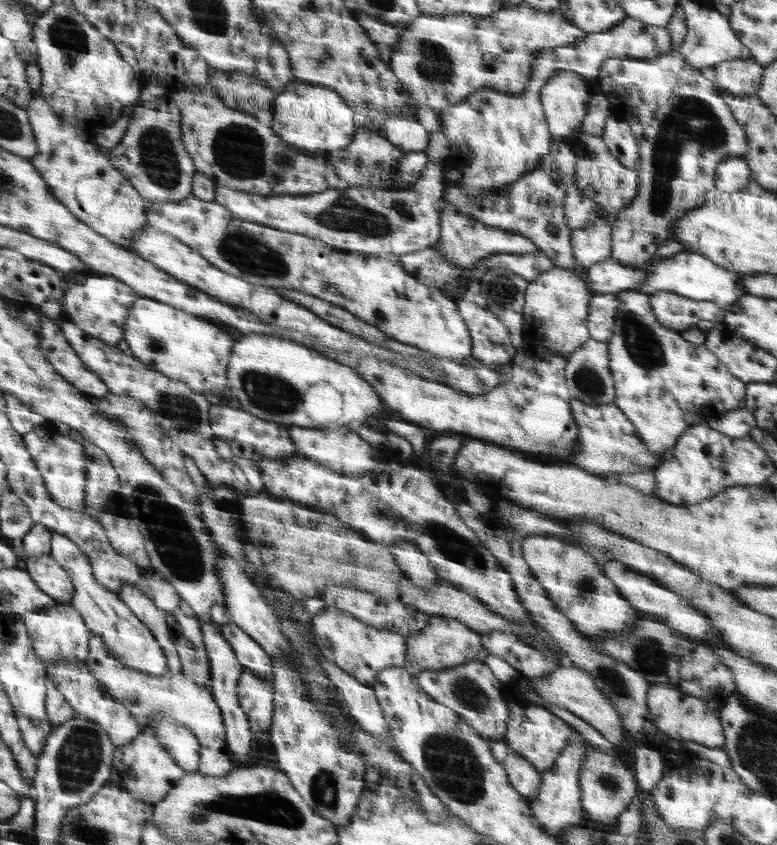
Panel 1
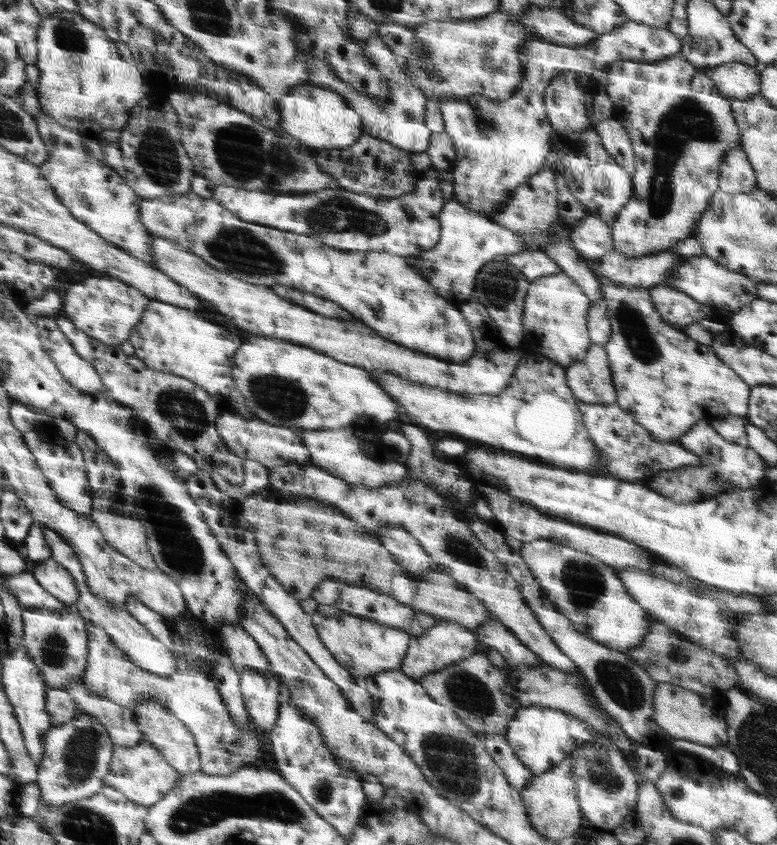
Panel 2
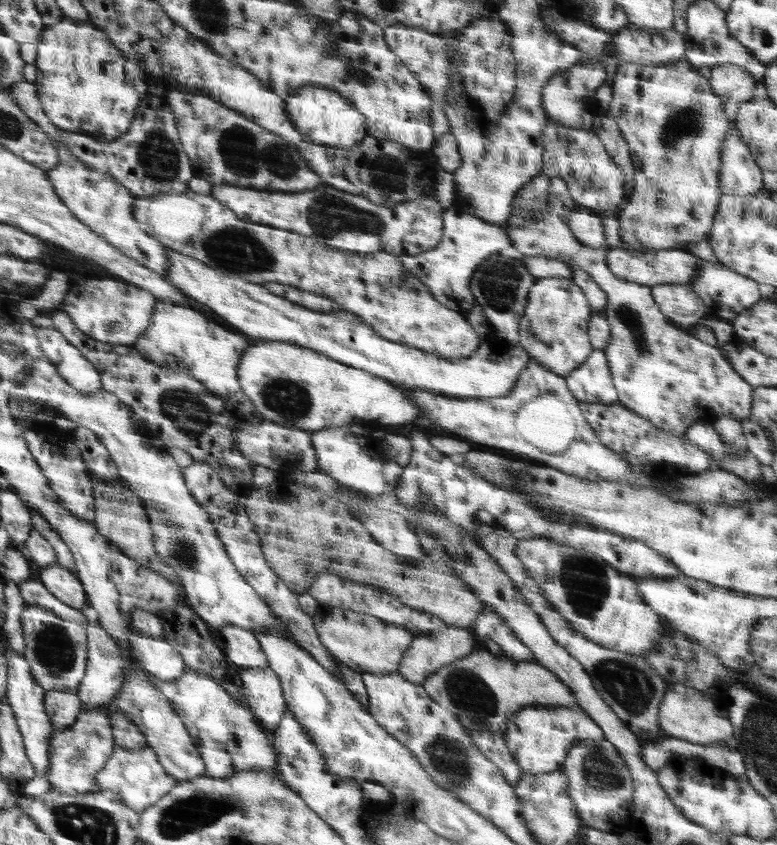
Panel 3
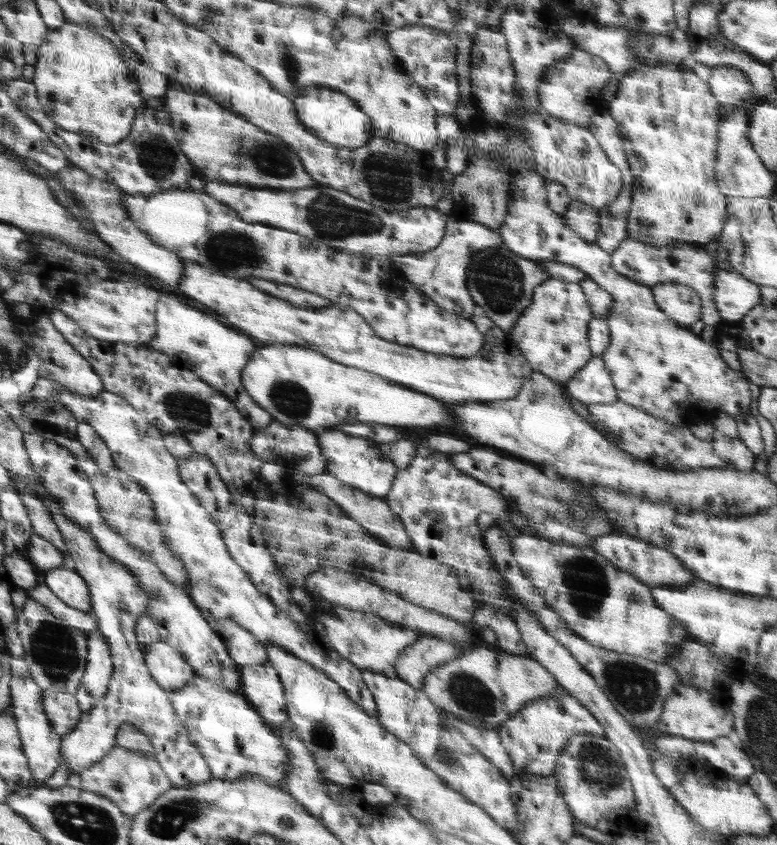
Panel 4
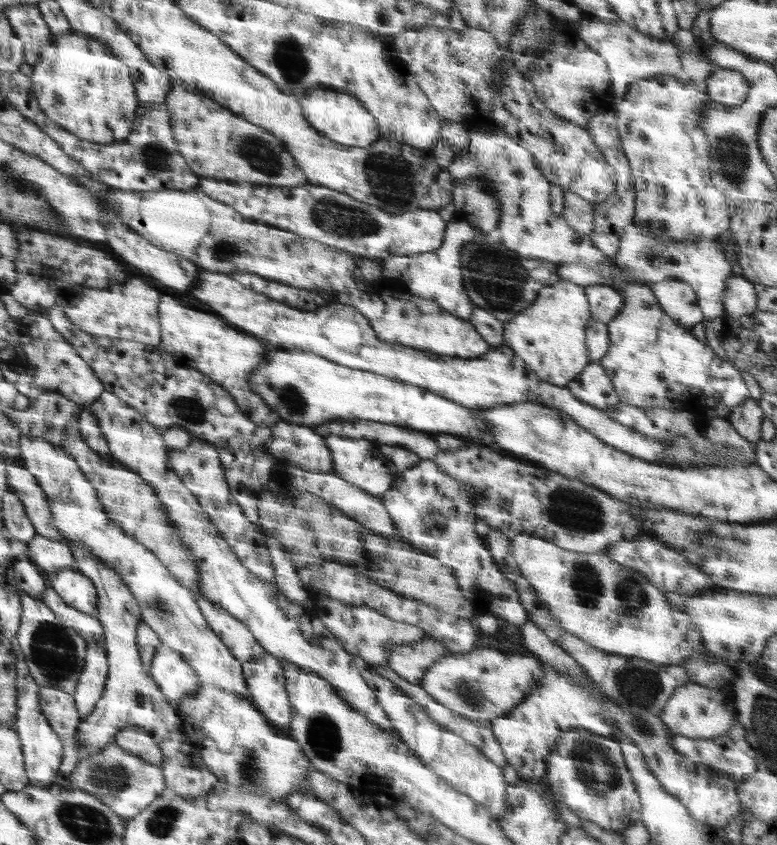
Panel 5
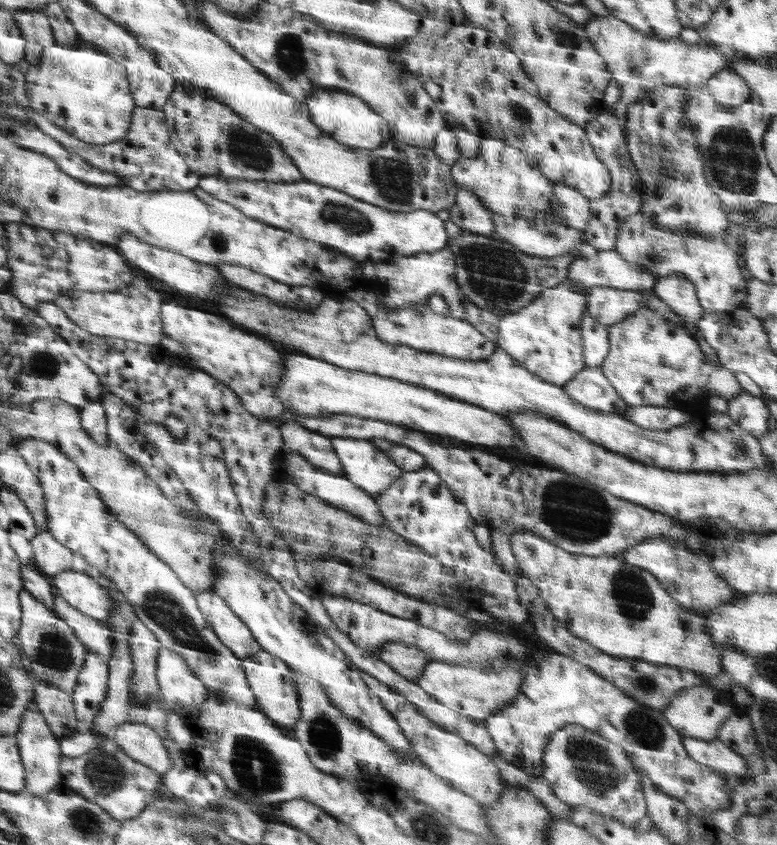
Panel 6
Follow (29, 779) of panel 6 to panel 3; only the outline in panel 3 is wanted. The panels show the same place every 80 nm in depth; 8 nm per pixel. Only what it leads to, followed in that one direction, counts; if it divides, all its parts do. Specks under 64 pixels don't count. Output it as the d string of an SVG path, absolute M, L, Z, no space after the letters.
M8 650L8 700L17 717L17 725L24 736L25 751L30 762L36 767L37 777L45 777L50 772L50 756L54 730L52 719L45 709L45 694L47 691L33 675L32 667L24 654Z

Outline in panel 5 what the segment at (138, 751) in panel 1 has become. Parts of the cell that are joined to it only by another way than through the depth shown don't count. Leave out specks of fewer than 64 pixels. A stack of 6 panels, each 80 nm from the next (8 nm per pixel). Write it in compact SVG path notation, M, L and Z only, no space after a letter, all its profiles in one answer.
M116 743L109 744L98 752L84 755L72 770L68 783L72 783L80 790L85 790L88 794L93 794L101 803L105 803L111 811L122 818L132 818L141 813L168 788L161 767L146 762L145 759L138 758L129 751L123 751Z

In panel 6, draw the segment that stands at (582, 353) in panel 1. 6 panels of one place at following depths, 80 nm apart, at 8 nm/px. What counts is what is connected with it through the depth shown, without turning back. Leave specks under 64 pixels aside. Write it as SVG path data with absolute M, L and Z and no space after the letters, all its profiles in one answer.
M585 367L562 386L578 403L605 413L624 414L630 404L616 391L601 367Z

